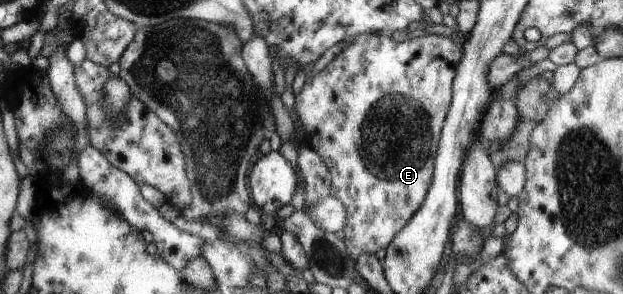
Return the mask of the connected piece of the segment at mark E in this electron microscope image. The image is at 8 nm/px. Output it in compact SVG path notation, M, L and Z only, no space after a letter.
M364 32L351 38L343 37L341 41L343 41L343 46L340 51L337 51L335 56L314 77L300 79L294 88L294 97L296 116L303 127L302 142L310 146L321 157L330 174L329 195L339 199L346 209L346 225L342 227L344 232L342 240L349 256L355 261L360 254L375 254L378 249L385 248L422 205L431 185L439 137L442 133L443 122L446 121L447 111L450 109L451 83L455 77L455 65L459 62L462 50L461 45L453 43L449 37L436 34L417 36L395 43L390 36Z

